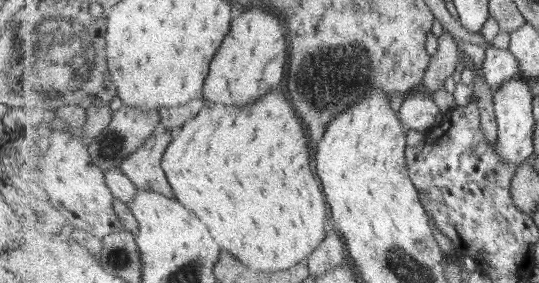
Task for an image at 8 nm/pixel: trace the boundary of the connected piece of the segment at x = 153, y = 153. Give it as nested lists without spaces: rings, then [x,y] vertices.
[[[158,129],[120,166],[138,189],[176,196],[162,165],[171,140],[169,129]]]

